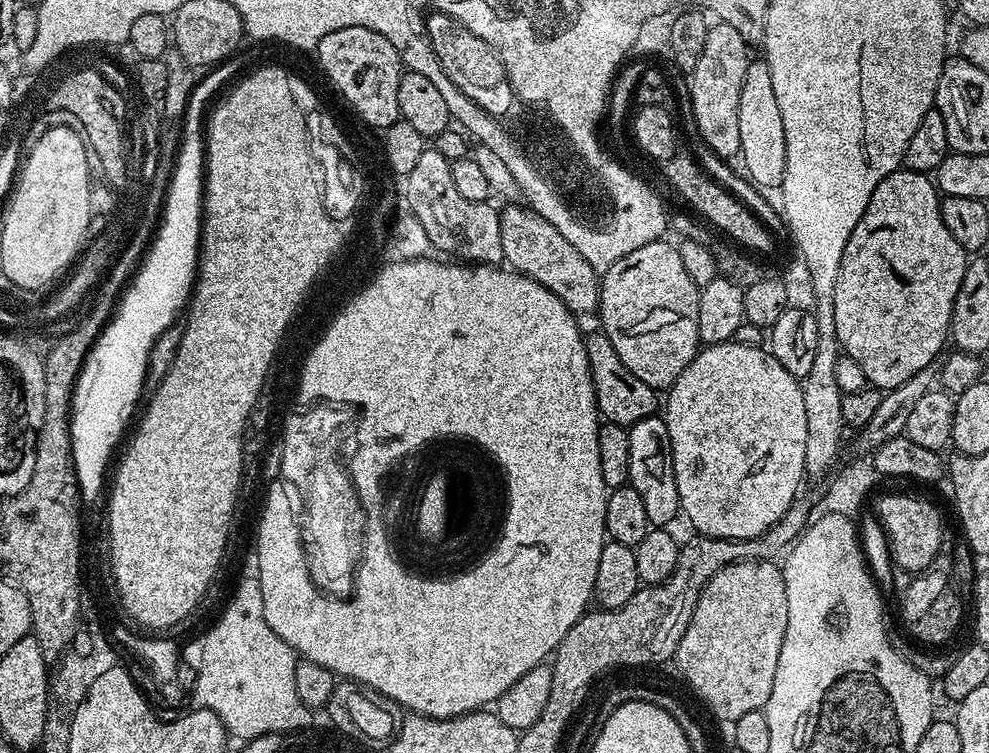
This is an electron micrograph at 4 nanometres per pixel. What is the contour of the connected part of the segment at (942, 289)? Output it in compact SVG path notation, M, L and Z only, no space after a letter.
M907 170L891 172L889 176L882 178L882 182L878 182L874 194L870 194L866 214L862 214L862 218L858 218L858 226L854 226L854 234L850 234L850 238L846 242L846 250L842 254L842 266L838 266L838 282L834 282L834 326L843 355L854 358L854 362L858 362L858 366L862 366L862 374L866 374L871 387L887 390L902 386L902 382L914 378L914 374L918 374L918 370L922 370L930 361L937 359L945 351L944 343L946 345L949 343L954 298L958 294L958 286L968 268L969 257L966 255L964 247L954 238L954 234L950 234L950 230L946 230L946 222L942 222L941 199L941 193L931 175Z

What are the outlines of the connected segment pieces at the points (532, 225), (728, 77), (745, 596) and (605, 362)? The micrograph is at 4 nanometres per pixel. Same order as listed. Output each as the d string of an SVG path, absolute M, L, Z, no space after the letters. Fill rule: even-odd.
M508 202L503 207L499 209L503 263L546 286L550 294L558 294L573 314L595 313L600 307L601 277L592 269L590 262L586 262L586 258L582 258L582 254L578 254L578 250L574 250L574 246L570 246L570 242L566 242L566 238L562 238L562 234L558 234L558 230L554 230L554 226L533 212L531 207L520 202Z
M723 22L713 23L706 34L706 47L702 50L702 58L698 58L698 66L694 66L687 81L689 98L692 100L694 132L700 135L698 137L703 144L725 158L736 158L740 155L738 101L742 99L742 81L746 78L746 70L750 63L748 52L749 44L742 38L742 34L738 34L738 30L734 30L734 26Z
M775 559L771 560L739 560L736 564L726 566L706 582L702 594L698 598L698 606L694 606L694 618L690 618L690 626L686 626L686 634L682 634L682 642L678 642L674 664L680 667L684 680L696 691L696 696L720 720L731 722L742 718L742 714L750 714L763 709L770 698L770 690L774 690L774 670L778 670L778 654L782 654L782 638L786 638L786 582L784 581L783 567Z
M603 330L595 331L584 336L584 345L594 382L596 408L600 411L601 417L609 424L630 429L638 422L642 422L642 418L657 415L662 404L661 397L660 400L656 397L659 396L657 389L646 386L642 378L634 378L634 374L630 374L628 367L623 364L622 358L618 358L618 350L614 350L610 338L606 338Z

